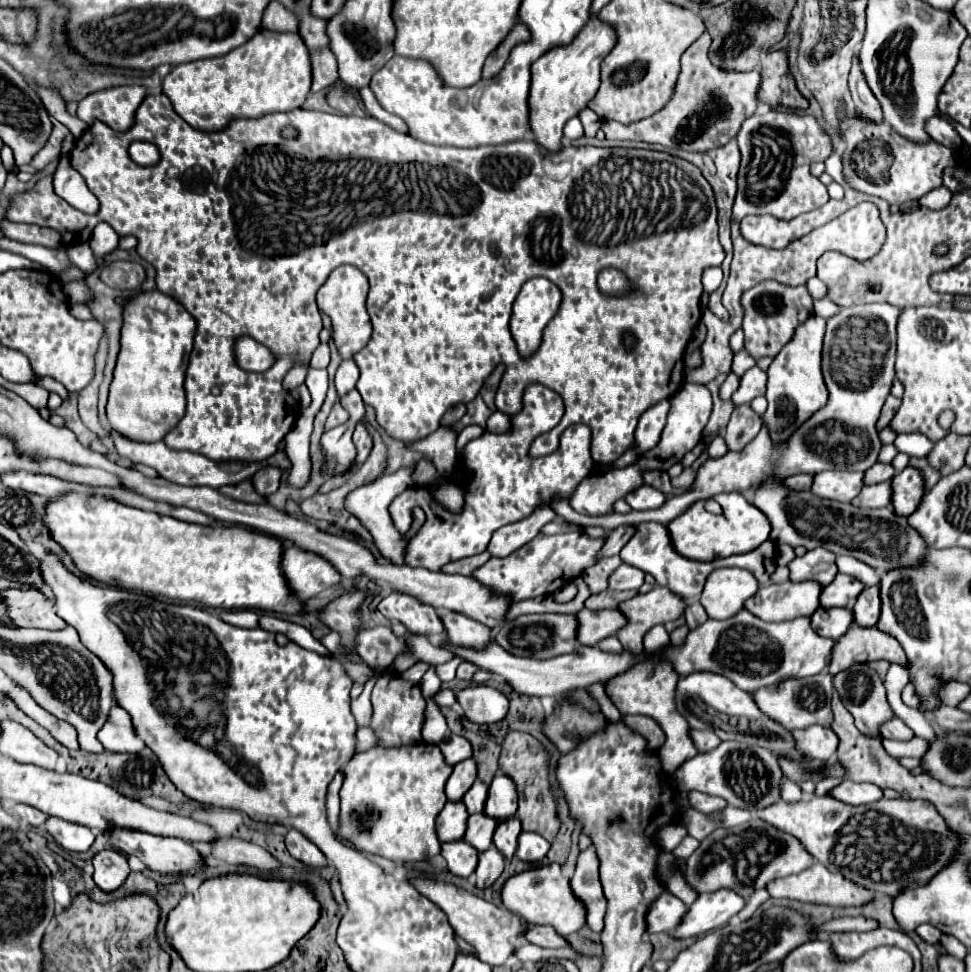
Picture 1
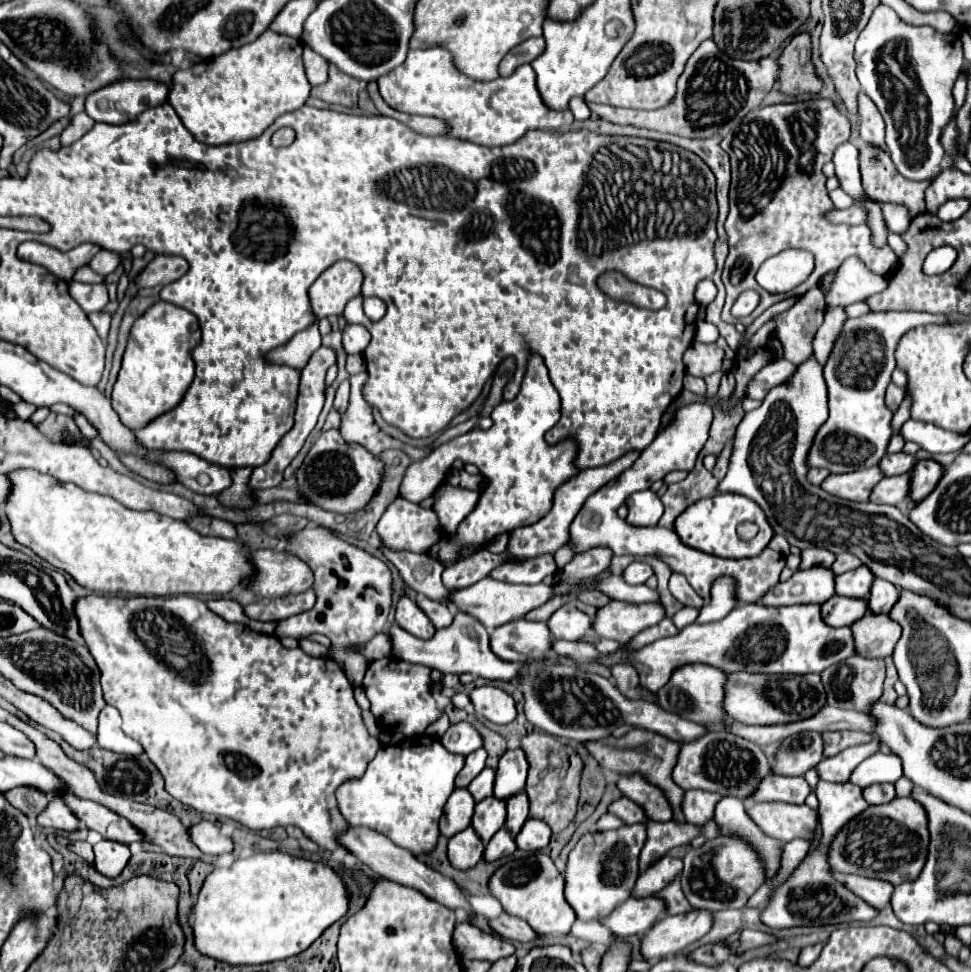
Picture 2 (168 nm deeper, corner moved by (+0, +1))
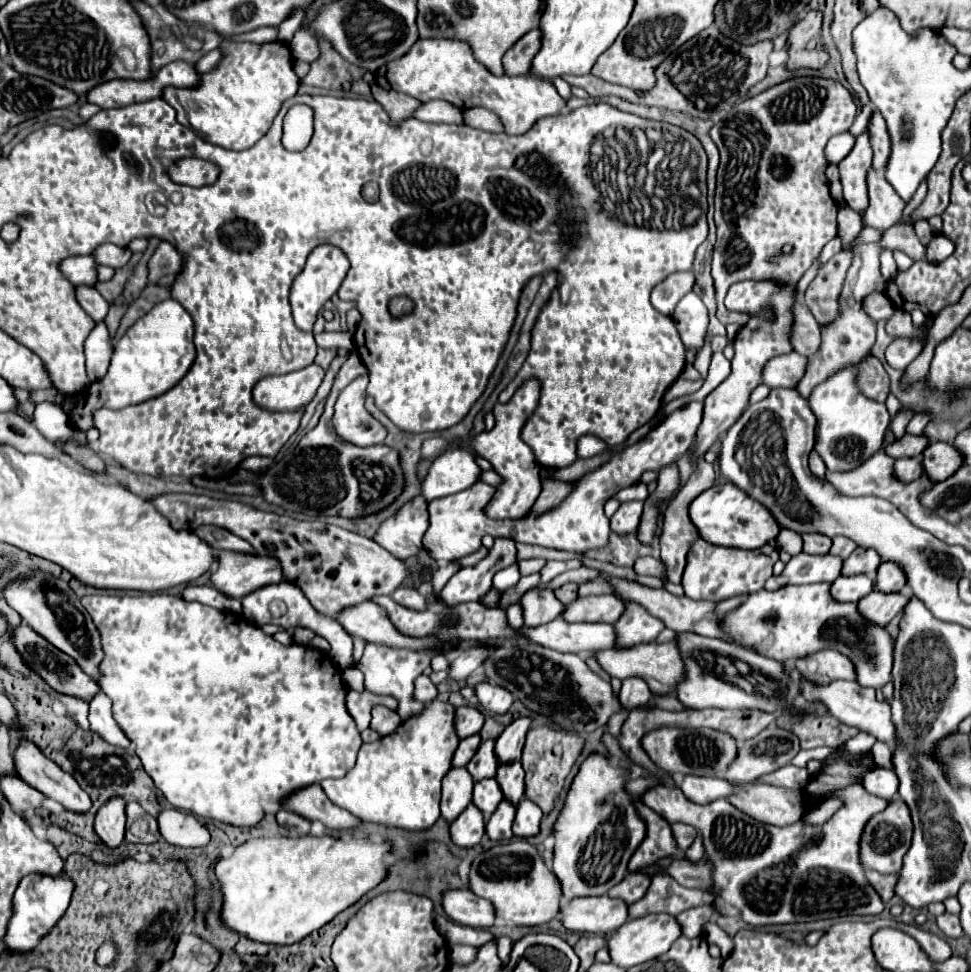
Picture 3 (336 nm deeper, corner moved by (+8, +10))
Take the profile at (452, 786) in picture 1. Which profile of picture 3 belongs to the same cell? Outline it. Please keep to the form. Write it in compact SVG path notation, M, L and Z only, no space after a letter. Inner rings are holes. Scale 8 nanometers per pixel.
M479 734L469 736L469 738L463 738L463 740L459 742L459 748L457 748L455 756L453 756L453 768L463 768L463 766L467 766L467 762L475 756L479 744L481 744Z

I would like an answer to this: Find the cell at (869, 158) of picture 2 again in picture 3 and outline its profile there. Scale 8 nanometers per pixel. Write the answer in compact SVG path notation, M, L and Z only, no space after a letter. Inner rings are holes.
M871 168L867 172L867 188L869 188L869 208L865 212L865 226L875 228L891 228L901 220L901 212L905 208L903 200L899 200L897 192L887 184L883 174Z

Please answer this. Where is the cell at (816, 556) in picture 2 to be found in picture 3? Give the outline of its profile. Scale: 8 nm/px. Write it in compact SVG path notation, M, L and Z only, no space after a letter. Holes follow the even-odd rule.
M805 534L803 536L803 552L807 554L829 554L831 538L823 534Z

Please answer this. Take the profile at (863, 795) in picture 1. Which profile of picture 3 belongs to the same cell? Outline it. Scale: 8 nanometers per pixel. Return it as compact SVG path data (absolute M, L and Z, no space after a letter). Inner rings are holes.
M875 768L875 770L865 772L865 776L863 776L863 788L869 794L879 796L879 798L883 798L887 802L895 798L897 786L899 786L899 780L897 780L897 776L895 776L893 770Z

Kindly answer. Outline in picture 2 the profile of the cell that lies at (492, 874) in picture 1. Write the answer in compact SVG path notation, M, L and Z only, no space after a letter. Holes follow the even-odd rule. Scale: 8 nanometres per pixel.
M501 827L493 837L491 841L487 843L485 847L485 861L495 861L503 855L509 855L517 849L517 843L515 843L515 835L507 829L507 827Z

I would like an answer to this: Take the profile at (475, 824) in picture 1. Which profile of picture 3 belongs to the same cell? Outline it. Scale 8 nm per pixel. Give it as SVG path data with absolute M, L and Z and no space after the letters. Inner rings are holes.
M493 778L475 782L475 790L473 790L473 800L471 802L483 812L485 818L489 818L495 812L495 808L499 806L501 800L503 800L501 788L499 788L499 784Z

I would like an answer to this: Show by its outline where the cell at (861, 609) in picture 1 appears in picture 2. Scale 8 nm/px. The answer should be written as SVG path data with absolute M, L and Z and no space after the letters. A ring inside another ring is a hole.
M875 579L869 597L869 609L873 613L889 613L899 599L899 587L891 585L889 581Z

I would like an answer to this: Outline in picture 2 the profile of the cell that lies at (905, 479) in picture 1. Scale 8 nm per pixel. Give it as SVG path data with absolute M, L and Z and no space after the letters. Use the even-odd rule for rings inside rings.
M933 459L919 461L913 467L913 475L911 475L911 499L919 503L937 487L941 477L943 477L943 465L939 465Z

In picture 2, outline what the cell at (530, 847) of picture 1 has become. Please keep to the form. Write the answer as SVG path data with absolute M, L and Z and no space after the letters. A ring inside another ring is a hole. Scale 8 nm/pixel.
M529 817L525 821L525 825L521 827L521 831L517 833L517 845L523 851L543 849L543 847L549 845L549 839L551 839L549 825L545 821L539 821L539 819L533 819L533 817Z

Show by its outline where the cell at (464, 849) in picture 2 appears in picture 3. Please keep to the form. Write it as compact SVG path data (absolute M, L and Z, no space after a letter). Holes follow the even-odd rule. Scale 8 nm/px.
M469 804L463 814L451 824L449 828L451 832L451 840L453 844L457 844L459 848L473 848L481 842L483 834L485 834L485 820L483 814Z

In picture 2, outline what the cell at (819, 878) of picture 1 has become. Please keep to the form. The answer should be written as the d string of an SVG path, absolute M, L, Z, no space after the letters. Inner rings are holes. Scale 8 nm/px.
M835 873L837 881L843 881L855 895L863 897L863 901L867 901L869 905L875 905L875 909L883 909L887 907L887 903L891 901L891 893L893 893L893 885L887 881L879 881L879 879L865 879L865 877L855 877L855 875L841 875Z

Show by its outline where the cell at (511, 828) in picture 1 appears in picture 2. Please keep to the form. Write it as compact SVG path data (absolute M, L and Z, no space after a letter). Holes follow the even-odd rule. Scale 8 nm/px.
M525 791L511 795L507 799L507 821L505 821L507 829L511 829L511 833L519 833L527 817L529 817L529 799Z

